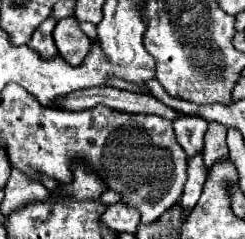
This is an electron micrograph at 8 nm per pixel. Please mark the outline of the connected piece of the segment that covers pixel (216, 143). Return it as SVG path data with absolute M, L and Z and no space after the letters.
M209 122L209 130L205 134L205 162L207 162L207 168L211 166L211 162L215 162L215 158L225 158L228 156L229 150L227 149L227 142L225 142L225 136L227 136L227 128L219 122Z

